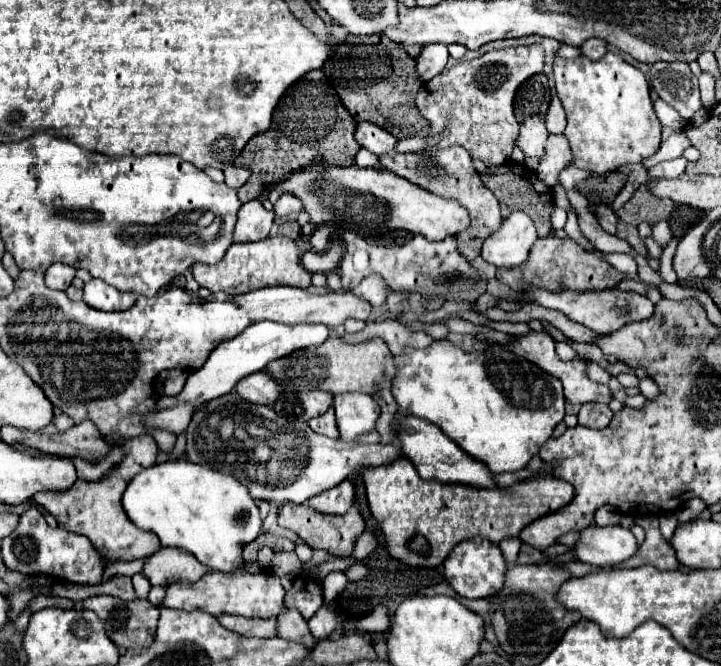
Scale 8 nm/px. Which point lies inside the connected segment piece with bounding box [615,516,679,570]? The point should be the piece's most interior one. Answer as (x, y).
(655, 550)

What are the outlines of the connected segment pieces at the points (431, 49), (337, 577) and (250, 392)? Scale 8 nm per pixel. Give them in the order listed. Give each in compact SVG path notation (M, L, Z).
M429 44L423 48L423 52L417 56L417 78L421 82L427 82L443 72L445 64L449 60L447 46L443 44Z
M331 572L325 580L323 580L323 592L325 592L325 600L329 598L337 598L345 586L347 586L347 576L343 572Z
M263 370L239 380L239 384L235 386L235 392L241 394L241 398L247 398L249 402L271 406L277 400L281 388L275 382L275 378Z

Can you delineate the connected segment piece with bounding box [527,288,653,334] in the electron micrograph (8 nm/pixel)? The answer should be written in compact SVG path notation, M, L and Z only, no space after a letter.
M617 288L613 290L599 290L599 292L547 292L547 290L535 290L533 294L529 292L527 298L535 304L541 304L545 308L555 308L563 312L569 320L583 324L599 334L609 334L619 330L621 326L633 322L633 320L645 320L653 314L653 304L649 298L635 294L635 292L621 292Z

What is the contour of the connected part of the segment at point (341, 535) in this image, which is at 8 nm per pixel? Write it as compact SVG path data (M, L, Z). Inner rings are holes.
M291 504L291 506L281 506L279 512L279 526L293 530L295 534L299 534L301 540L305 540L313 550L325 550L337 558L347 558L351 556L357 538L365 532L365 522L359 514L359 510L355 506L351 506L351 510L343 516L331 516L331 514L321 514L313 508L309 508L307 504Z

